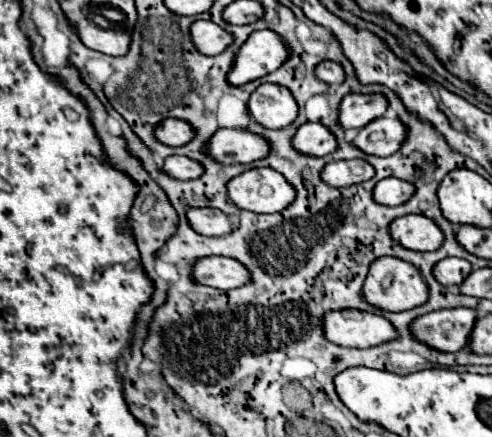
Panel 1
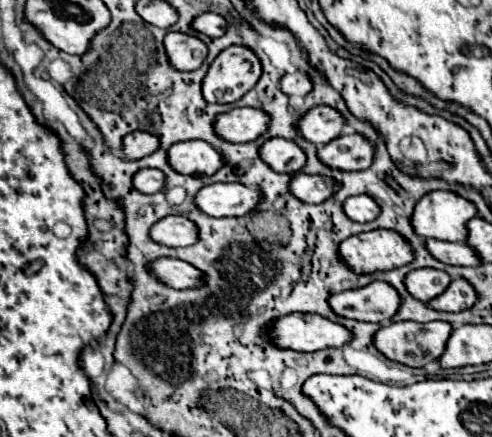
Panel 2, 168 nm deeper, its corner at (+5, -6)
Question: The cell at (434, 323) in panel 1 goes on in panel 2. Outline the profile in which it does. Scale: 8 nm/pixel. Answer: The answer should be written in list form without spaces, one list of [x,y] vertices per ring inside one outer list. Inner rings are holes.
[[[390,322],[384,324],[374,338],[374,346],[378,348],[378,352],[382,352],[388,360],[398,362],[398,364],[406,364],[412,368],[422,368],[424,364],[438,360],[440,354],[444,352],[444,346],[448,342],[448,334],[452,332],[452,326],[448,322]],[[412,334],[412,340],[408,340],[408,336]]]

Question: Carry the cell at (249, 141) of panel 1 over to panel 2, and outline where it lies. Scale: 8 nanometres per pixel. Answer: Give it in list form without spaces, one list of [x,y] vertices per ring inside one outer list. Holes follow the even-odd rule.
[[[192,140],[172,144],[168,150],[168,164],[178,174],[212,176],[218,168],[224,166],[224,160],[208,142]]]

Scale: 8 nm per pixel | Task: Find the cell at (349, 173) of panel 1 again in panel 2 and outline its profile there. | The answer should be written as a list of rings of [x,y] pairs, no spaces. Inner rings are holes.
[[[296,172],[288,188],[304,204],[320,204],[338,190],[338,184],[334,184],[334,180],[324,178],[324,176],[308,176],[308,174]]]

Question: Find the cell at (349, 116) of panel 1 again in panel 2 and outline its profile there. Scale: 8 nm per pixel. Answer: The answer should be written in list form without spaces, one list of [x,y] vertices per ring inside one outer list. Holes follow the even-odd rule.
[[[314,106],[296,122],[296,130],[316,146],[324,146],[332,138],[338,138],[342,128],[344,118],[330,106]]]

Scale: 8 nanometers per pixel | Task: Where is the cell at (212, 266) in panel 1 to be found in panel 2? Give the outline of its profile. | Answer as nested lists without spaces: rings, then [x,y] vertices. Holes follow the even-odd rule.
[[[158,258],[150,262],[150,272],[170,288],[194,288],[202,284],[202,272],[178,258]]]

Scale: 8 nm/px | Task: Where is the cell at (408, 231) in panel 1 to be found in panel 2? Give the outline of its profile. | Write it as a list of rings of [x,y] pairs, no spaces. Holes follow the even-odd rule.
[[[372,230],[340,242],[340,258],[354,274],[372,274],[412,262],[410,244],[392,230]]]

